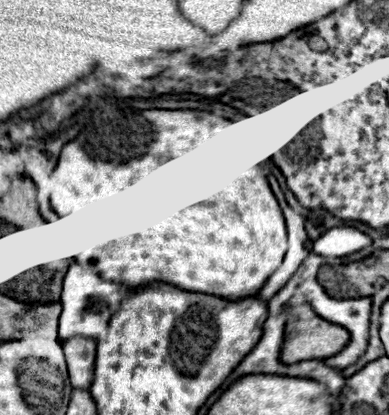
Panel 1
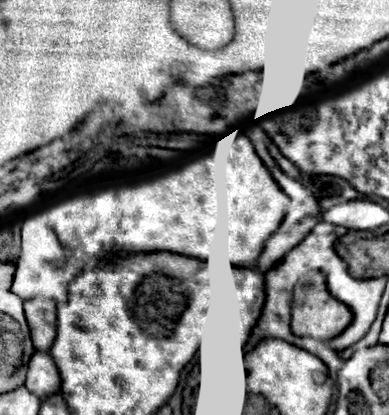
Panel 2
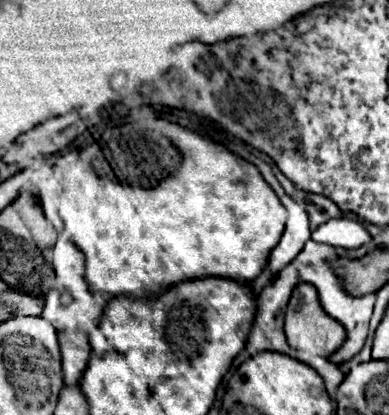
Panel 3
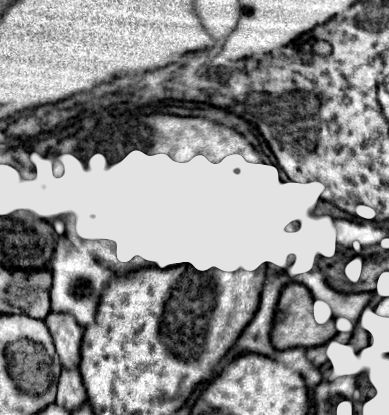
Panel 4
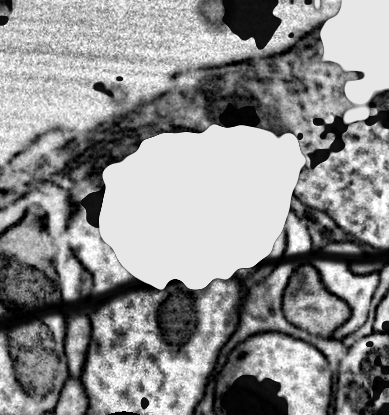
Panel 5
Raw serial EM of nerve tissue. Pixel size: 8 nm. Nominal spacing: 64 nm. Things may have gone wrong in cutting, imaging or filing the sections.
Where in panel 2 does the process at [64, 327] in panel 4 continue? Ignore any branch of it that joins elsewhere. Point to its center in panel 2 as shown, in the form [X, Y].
[40, 313]

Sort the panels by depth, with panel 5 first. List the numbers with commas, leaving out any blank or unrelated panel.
5, 3, 2, 1, 4

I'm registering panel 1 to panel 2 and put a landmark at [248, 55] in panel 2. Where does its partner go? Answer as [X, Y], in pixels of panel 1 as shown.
[253, 29]

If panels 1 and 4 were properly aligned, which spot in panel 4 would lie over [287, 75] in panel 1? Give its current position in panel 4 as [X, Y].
[290, 87]

